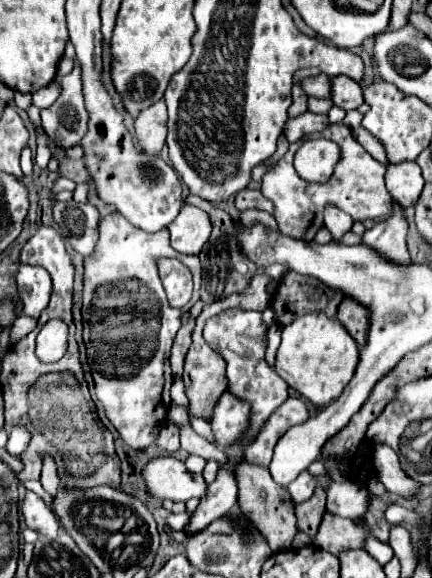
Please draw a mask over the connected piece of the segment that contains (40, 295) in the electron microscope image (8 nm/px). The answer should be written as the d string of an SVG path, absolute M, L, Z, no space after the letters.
M21 265L17 273L19 295L23 299L23 313L29 317L39 317L49 303L51 277L43 267Z

